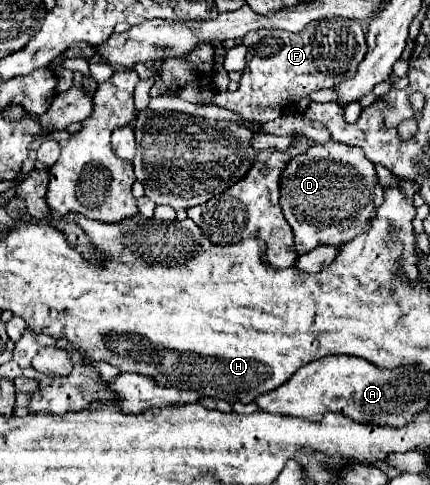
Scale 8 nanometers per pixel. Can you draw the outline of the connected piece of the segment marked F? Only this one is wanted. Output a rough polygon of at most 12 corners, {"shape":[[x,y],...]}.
{"shape":[[360,21],[246,33],[240,87],[214,103],[246,121],[354,77]]}

